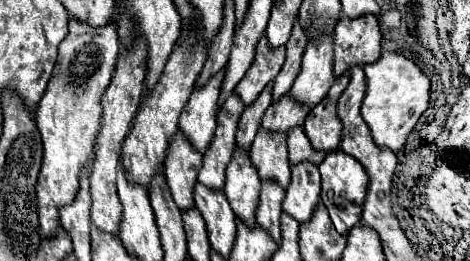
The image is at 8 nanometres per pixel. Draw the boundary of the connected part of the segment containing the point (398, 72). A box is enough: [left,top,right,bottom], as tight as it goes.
[362,51,430,151]

